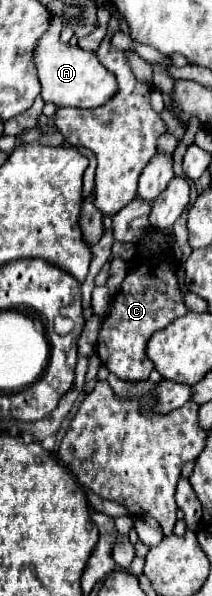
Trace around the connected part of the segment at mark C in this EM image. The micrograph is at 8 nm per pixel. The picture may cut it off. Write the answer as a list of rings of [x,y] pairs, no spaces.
[[[174,237],[162,245],[146,247],[146,251],[134,257],[134,267],[126,275],[120,291],[112,299],[110,313],[104,317],[96,353],[104,367],[110,369],[118,379],[124,381],[144,381],[154,369],[146,355],[146,343],[152,333],[170,325],[178,317],[188,313],[184,295],[178,287],[176,277],[176,257],[174,257]]]

